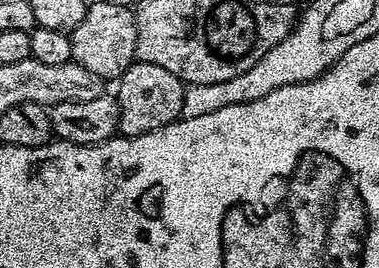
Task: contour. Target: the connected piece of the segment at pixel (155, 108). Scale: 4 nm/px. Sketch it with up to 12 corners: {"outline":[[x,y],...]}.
{"outline":[[138,60],[118,77],[118,132],[182,116],[187,85]]}

